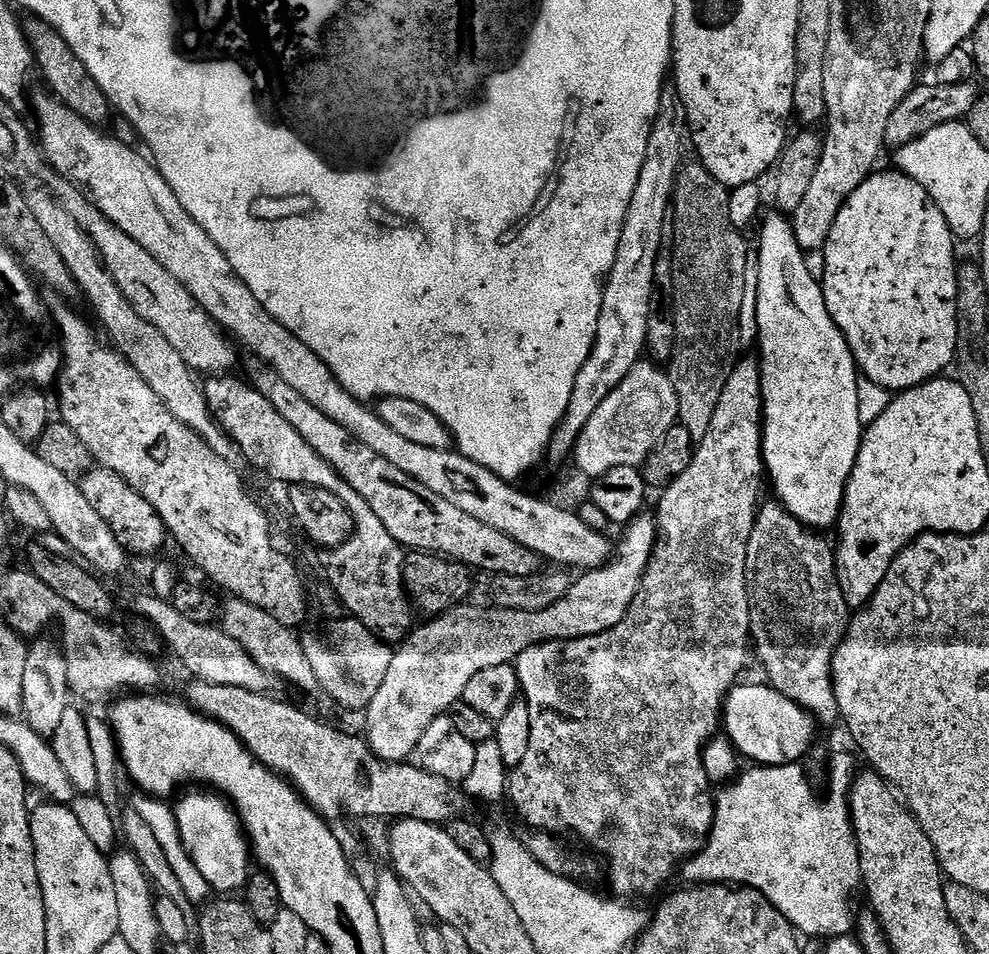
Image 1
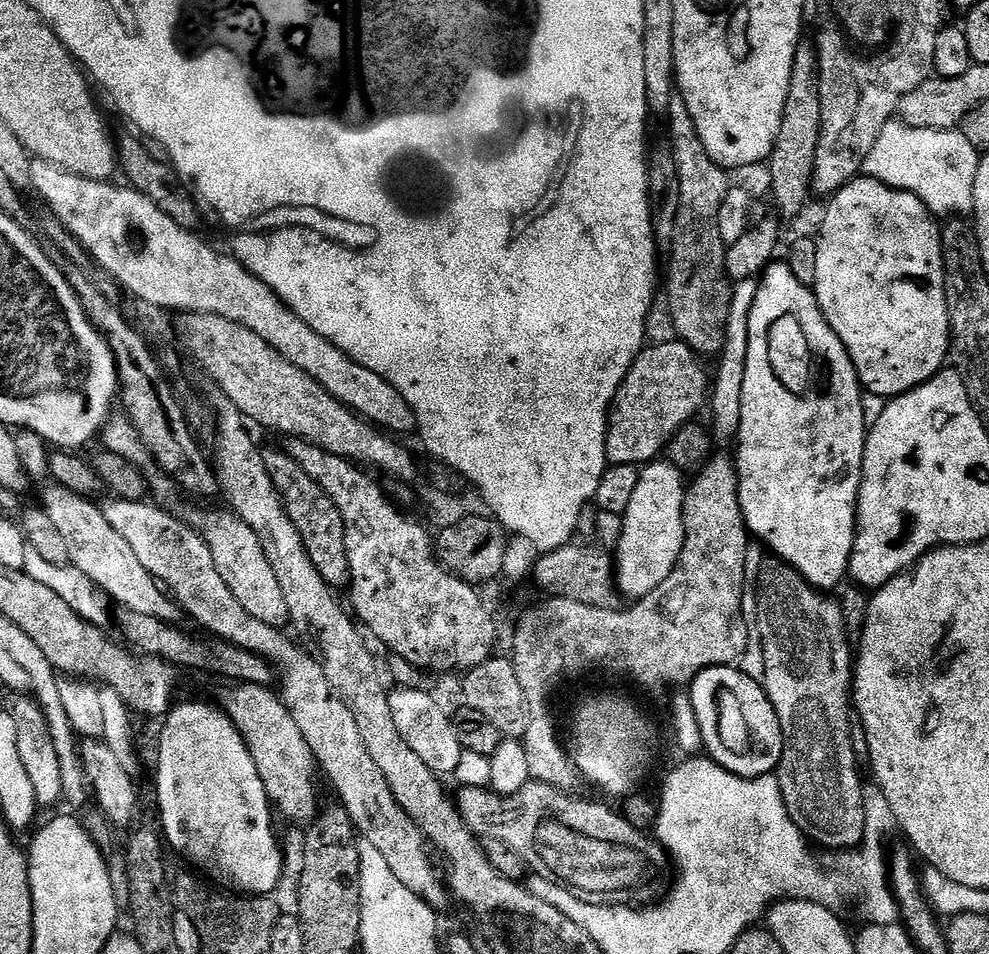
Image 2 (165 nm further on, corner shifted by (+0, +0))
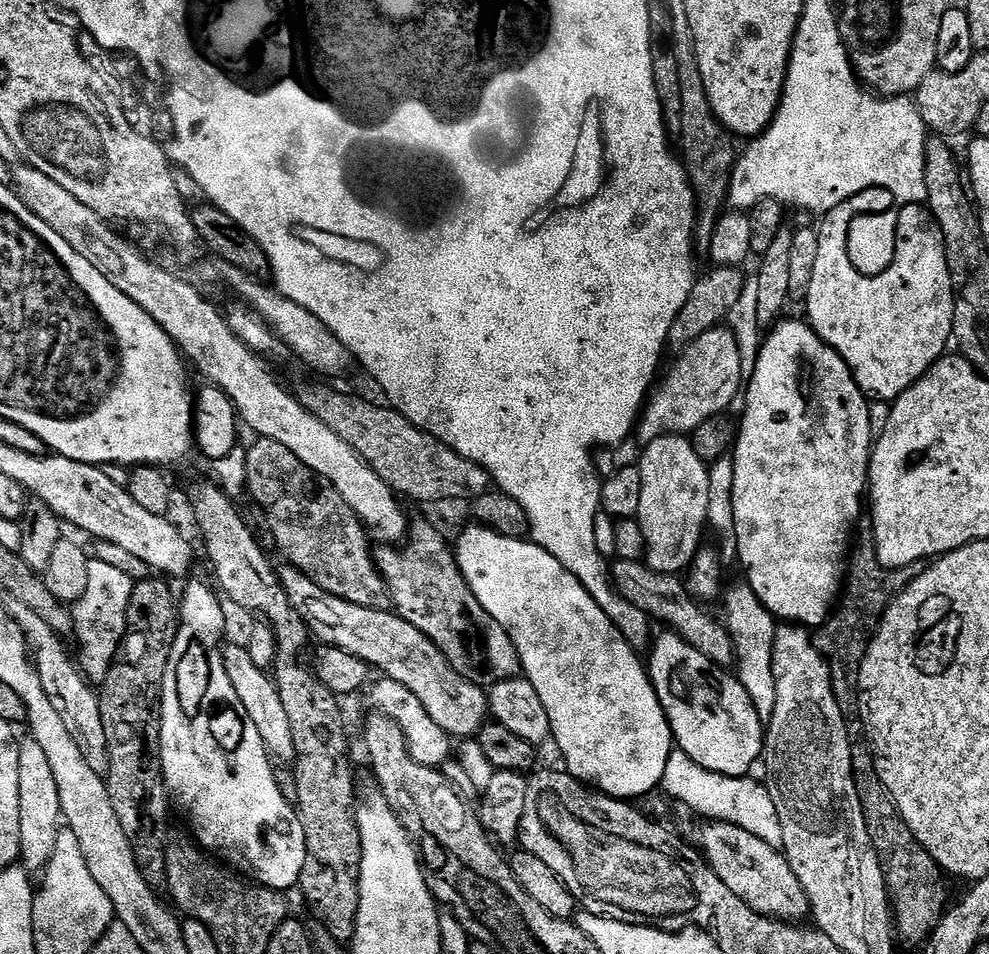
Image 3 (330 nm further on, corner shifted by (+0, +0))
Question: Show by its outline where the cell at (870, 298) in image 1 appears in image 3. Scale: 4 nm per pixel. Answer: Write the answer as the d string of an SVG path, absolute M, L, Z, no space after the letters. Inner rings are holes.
M879 188L866 190L846 202L842 202L842 206L838 206L823 217L822 223L824 225L821 226L820 237L816 240L816 257L812 260L812 277L808 280L808 316L806 315L806 320L812 325L813 330L847 362L848 367L852 369L852 376L856 380L856 385L864 391L865 396L873 401L894 402L910 386L914 386L914 382L922 379L936 365L936 361L949 351L950 341L953 339L952 323L956 309L956 292L952 288L950 266L946 262L946 246L942 238L942 230L927 207L918 204L901 207L900 213L903 214L904 220L900 220L900 256L896 259L896 268L892 268L892 272L888 272L888 276L880 276L880 280L863 280L862 274L858 274L858 270L854 270L854 266L850 266L850 257L844 256L844 231L848 228L848 220L852 220L852 215L856 212L869 212L870 210L877 212L878 208L884 208L885 204L880 201L880 193L881 189Z

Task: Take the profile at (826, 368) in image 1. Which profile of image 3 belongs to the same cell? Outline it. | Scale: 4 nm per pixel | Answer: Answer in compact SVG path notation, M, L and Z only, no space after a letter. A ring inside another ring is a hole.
M781 319L767 333L766 339L760 346L760 357L751 369L750 379L746 384L746 395L743 397L743 400L745 399L744 417L738 420L734 455L731 457L734 466L734 486L732 487L734 530L736 531L734 545L736 544L736 552L740 555L740 564L744 567L743 579L754 590L754 594L758 594L762 606L766 606L766 610L775 616L777 621L791 622L808 630L816 630L832 615L846 580L846 565L850 555L850 545L854 540L852 527L860 516L860 495L863 497L868 487L868 464L872 460L874 439L870 430L869 397L865 396L864 391L856 385L852 369L848 367L847 362L813 330L811 324L803 319L800 319L801 321L788 319Z

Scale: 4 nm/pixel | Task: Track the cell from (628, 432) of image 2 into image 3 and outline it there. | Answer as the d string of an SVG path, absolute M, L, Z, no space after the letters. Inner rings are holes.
M721 326L710 329L709 332L692 341L688 354L689 356L664 381L662 381L663 379L659 381L660 389L658 389L658 384L655 391L649 395L638 420L638 436L640 432L641 441L656 440L659 436L690 434L695 428L702 426L702 422L727 413L729 411L727 408L735 402L736 395L738 395L737 400L741 395L746 366L742 362L742 354L738 354L738 342L734 338L731 328Z

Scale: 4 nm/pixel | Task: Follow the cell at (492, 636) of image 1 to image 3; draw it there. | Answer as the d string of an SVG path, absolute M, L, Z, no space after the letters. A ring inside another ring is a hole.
M677 434L675 436L659 436L656 440L649 440L647 441L646 447L648 448L644 452L644 457L638 461L638 467L640 469L640 473L642 474L642 503L638 506L638 519L640 522L640 529L642 530L642 534L644 535L644 546L646 549L646 563L649 568L652 569L654 572L670 572L673 574L680 574L685 571L691 565L692 561L696 558L696 553L701 549L702 544L700 544L700 539L704 536L704 528L706 532L706 525L708 524L708 507L710 506L710 478L708 477L708 469L709 465L704 464L702 462L702 458L698 458L698 454L694 454L694 446L692 445L691 439L687 435L684 434Z

